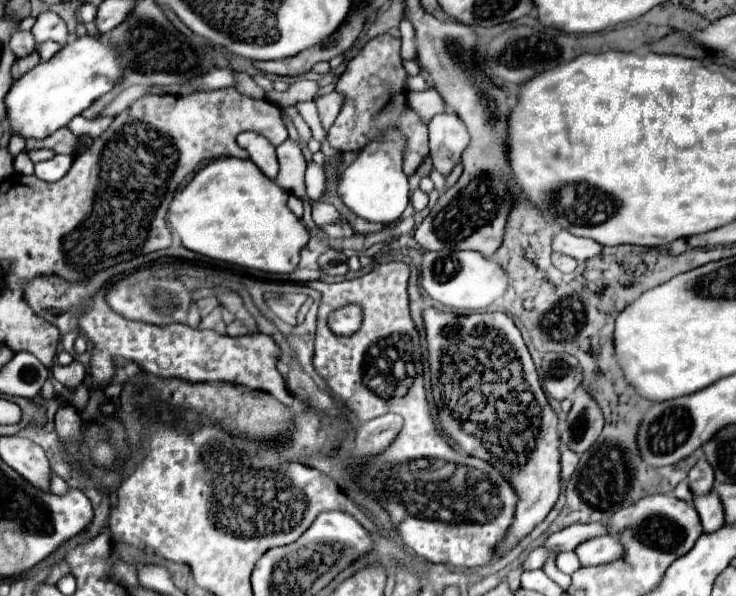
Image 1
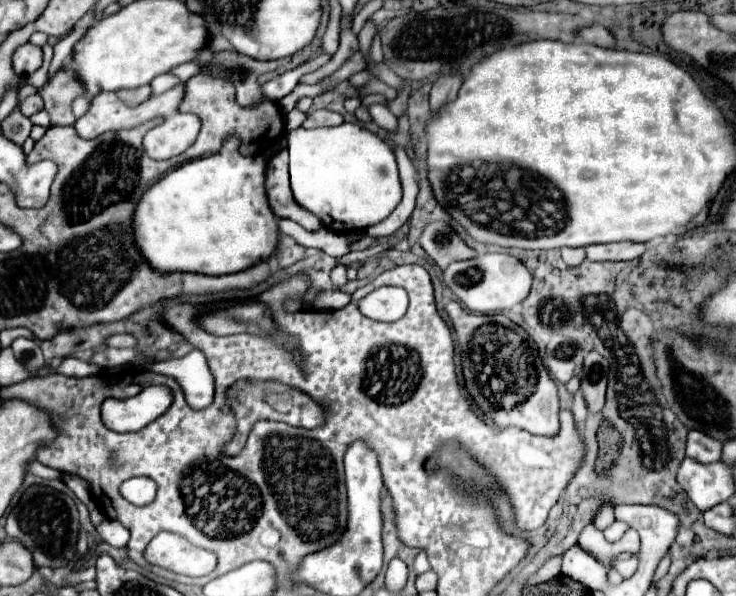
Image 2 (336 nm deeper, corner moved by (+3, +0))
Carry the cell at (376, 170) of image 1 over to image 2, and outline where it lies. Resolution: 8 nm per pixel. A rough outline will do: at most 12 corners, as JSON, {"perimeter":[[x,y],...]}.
{"perimeter":[[357,123],[287,131],[293,197],[351,233],[401,201],[391,145]]}

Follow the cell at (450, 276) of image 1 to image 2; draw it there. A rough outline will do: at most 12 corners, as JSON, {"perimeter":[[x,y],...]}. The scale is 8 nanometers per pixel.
{"perimeter":[[513,255],[455,261],[445,285],[473,313],[521,303],[531,273]]}

